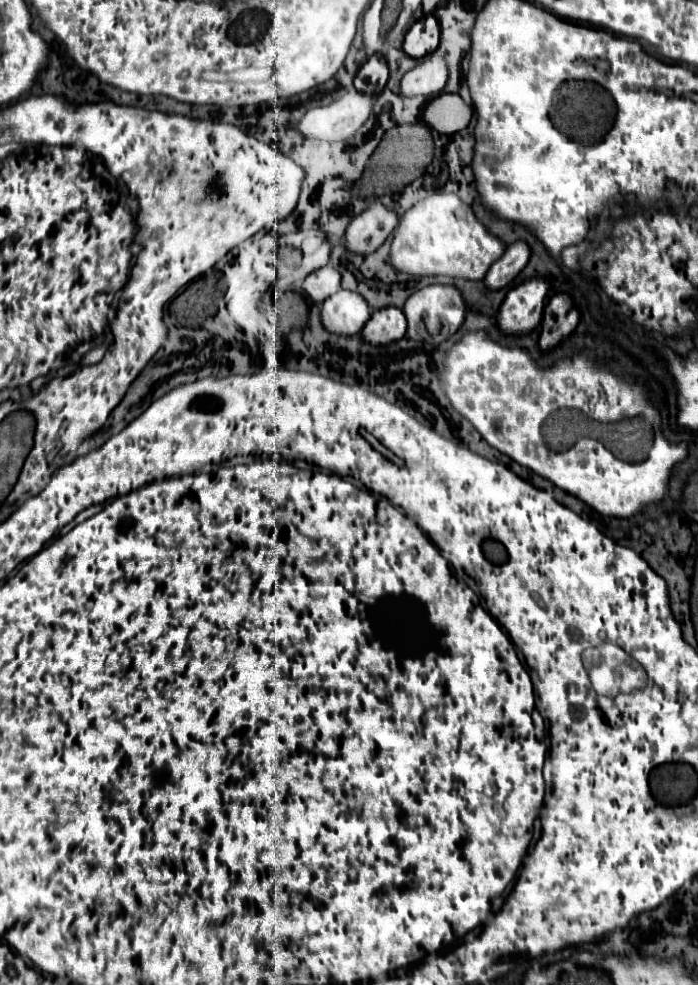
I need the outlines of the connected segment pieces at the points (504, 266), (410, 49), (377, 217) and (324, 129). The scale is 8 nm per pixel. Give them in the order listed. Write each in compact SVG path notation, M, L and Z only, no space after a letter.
M525 241L511 243L505 249L505 255L501 255L501 259L497 259L497 263L493 263L493 267L487 271L483 279L485 285L489 289L501 289L509 285L519 275L519 271L527 265L529 255L531 255L531 249Z
M427 13L421 19L417 19L413 23L413 27L409 29L409 33L405 35L403 51L415 59L425 57L437 49L439 33L441 33L441 29L439 29L437 19L431 13Z
M371 201L369 207L359 213L347 227L345 247L353 253L373 253L391 231L399 225L399 215L395 209L385 207L381 201Z
M353 87L341 99L325 107L307 111L297 129L305 137L323 141L345 141L367 121L375 99L375 95L361 95Z

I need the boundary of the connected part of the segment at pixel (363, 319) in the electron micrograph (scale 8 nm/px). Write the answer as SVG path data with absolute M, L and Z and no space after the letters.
M339 289L321 305L321 321L325 329L339 335L359 333L369 321L371 313L373 311L365 297L345 289Z

